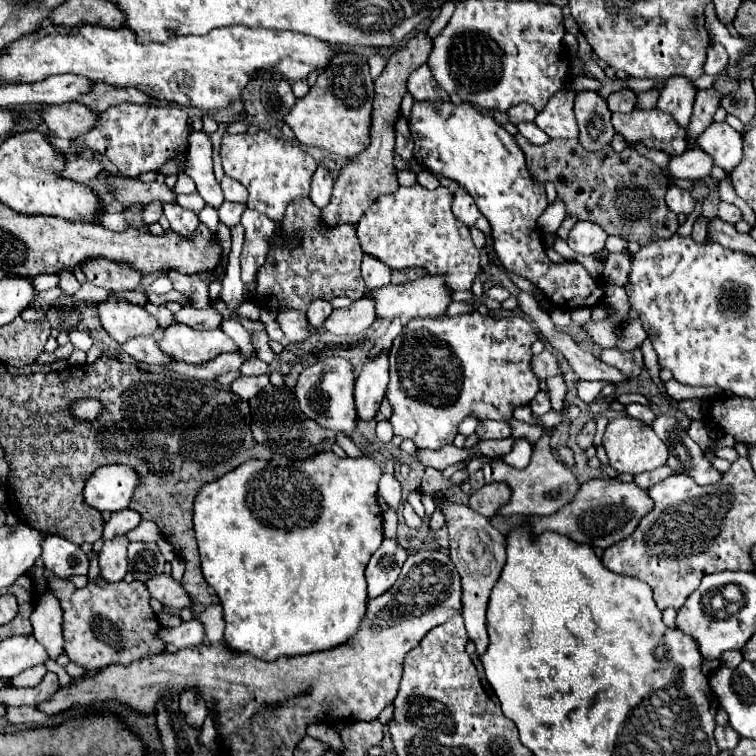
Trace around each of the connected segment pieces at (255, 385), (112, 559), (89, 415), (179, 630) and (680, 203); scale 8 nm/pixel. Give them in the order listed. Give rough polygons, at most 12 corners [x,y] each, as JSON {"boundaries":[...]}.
{"boundaries":[[[239,376],[231,390],[243,400],[259,394],[269,376]],[[127,536],[103,544],[99,566],[105,580],[127,574]],[[79,400],[71,406],[77,418],[93,420],[101,412],[99,400]],[[193,618],[177,628],[161,628],[165,644],[175,648],[203,642],[205,626]],[[669,186],[665,202],[675,214],[691,214],[691,192]]]}

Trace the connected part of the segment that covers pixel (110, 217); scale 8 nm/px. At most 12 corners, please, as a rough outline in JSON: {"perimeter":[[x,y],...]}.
{"perimeter":[[105,212],[101,226],[123,232],[129,228],[125,216]]}

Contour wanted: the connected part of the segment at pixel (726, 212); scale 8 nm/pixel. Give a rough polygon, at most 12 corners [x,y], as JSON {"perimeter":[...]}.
{"perimeter":[[727,202],[719,204],[721,220],[737,224],[743,220],[739,208]]}

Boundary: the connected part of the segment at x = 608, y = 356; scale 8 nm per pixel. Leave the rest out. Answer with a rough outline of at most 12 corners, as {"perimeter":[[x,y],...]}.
{"perimeter":[[605,348],[599,360],[623,374],[639,376],[643,366],[641,348]]}

